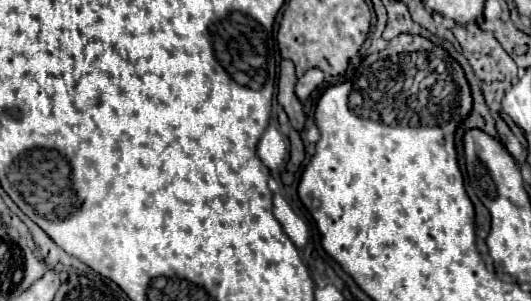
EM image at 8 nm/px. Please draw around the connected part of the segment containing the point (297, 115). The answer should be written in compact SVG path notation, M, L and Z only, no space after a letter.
M284 59L280 63L280 79L278 79L278 103L284 107L288 119L290 119L290 125L296 129L296 131L302 131L304 129L304 123L306 123L306 117L304 117L304 111L302 111L302 103L298 101L298 97L294 95L294 85L296 85L296 71L294 71L294 63Z

